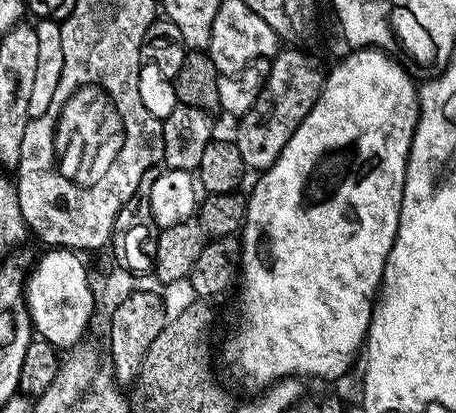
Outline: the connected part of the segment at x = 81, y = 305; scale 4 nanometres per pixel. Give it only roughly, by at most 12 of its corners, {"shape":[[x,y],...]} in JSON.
{"shape":[[48,249],[26,279],[35,334],[81,342],[96,295],[79,254]]}

